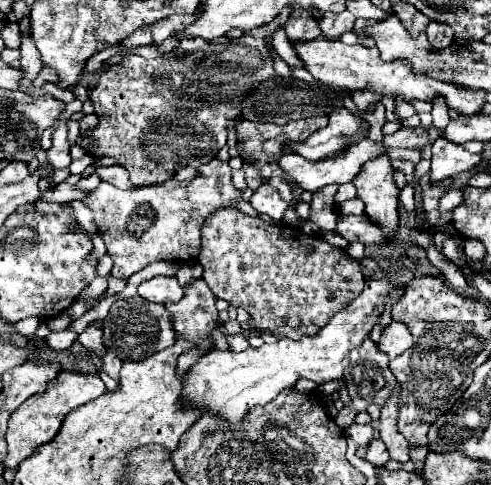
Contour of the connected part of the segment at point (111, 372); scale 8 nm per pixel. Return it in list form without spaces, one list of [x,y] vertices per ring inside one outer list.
[[[108,350],[106,356],[102,358],[102,368],[104,368],[104,372],[106,372],[108,376],[112,376],[114,380],[118,380],[120,366],[122,366],[122,360],[120,360],[112,350]]]

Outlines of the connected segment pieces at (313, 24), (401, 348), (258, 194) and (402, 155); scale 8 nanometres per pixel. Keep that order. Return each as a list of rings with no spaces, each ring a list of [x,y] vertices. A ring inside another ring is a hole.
[[[294,12],[294,16],[290,16],[290,20],[284,24],[284,30],[286,30],[286,36],[292,42],[314,40],[314,38],[322,36],[322,30],[320,30],[318,22],[312,16],[298,14],[298,12]]]
[[[392,322],[388,328],[384,328],[378,348],[384,354],[388,354],[390,360],[394,360],[396,356],[400,356],[408,348],[412,348],[412,344],[414,344],[414,340],[412,340],[412,334],[408,332],[408,328],[400,322]]]
[[[262,184],[258,190],[254,190],[254,194],[250,198],[250,204],[254,206],[256,212],[266,214],[276,222],[280,222],[284,218],[284,212],[288,208],[288,204],[280,198],[278,190],[272,188],[270,184]]]
[[[389,148],[387,149],[386,154],[390,156],[392,160],[410,160],[410,162],[414,162],[414,164],[420,162],[420,150],[418,150],[418,148]]]

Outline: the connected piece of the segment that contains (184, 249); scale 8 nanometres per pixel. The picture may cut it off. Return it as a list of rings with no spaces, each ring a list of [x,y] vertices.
[[[214,158],[198,168],[198,176],[190,182],[166,180],[156,186],[118,190],[102,182],[84,198],[84,204],[94,212],[98,234],[104,238],[112,256],[112,275],[128,280],[134,272],[150,262],[186,262],[200,252],[200,226],[208,214],[218,208],[232,206],[240,198],[240,190],[232,186],[230,166]]]

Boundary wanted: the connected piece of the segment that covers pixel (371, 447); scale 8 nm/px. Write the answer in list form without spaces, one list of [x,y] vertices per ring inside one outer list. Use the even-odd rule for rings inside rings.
[[[372,440],[372,442],[368,444],[366,460],[368,460],[370,464],[374,464],[374,466],[384,466],[388,458],[390,458],[390,456],[388,456],[388,450],[386,450],[386,446],[384,446],[382,440]]]

